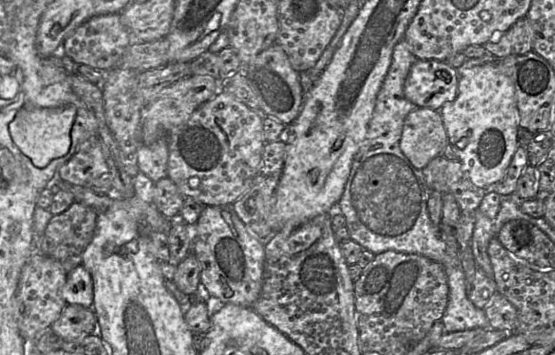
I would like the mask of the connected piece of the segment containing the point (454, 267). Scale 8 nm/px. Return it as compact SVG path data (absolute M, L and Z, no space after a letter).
M402 39L395 45L390 67L376 98L366 137L354 156L344 192L336 209L340 210L345 217L345 226L349 231L350 238L359 243L363 249L369 250L375 255L388 250L419 254L443 266L449 290L447 306L441 318L444 333L474 328L491 329L484 310L476 308L466 296L465 275L460 260L452 258L446 252L446 245L439 237L439 228L430 220L427 210L427 200L430 190L425 184L422 169L415 168L400 149L404 120L411 111L419 108L409 101L404 94L406 78L411 66L416 61L417 58L411 52L410 46L405 39Z

